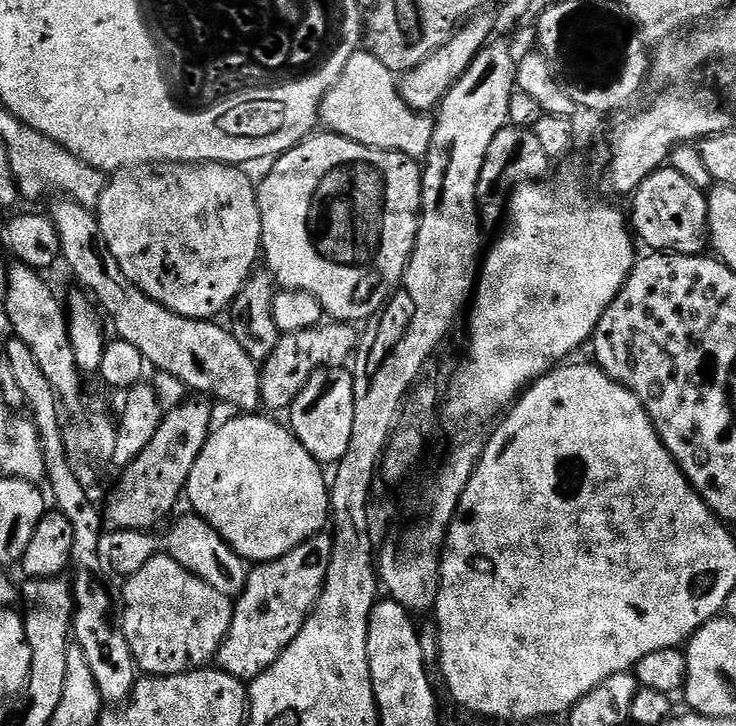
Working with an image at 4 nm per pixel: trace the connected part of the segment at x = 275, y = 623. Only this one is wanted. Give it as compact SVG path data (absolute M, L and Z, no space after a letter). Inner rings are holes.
M321 534L311 536L294 550L282 554L282 558L257 563L248 573L248 585L244 587L244 593L235 597L232 625L222 646L216 652L215 667L234 678L251 682L259 678L267 668L274 666L274 662L278 662L282 650L286 650L286 646L290 646L290 642L294 642L294 638L298 638L298 630L302 630L306 618L318 602L324 589L326 574L330 570L331 557L331 535Z

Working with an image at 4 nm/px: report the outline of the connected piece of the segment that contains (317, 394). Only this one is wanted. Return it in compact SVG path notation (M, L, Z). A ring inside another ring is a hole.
M344 366L319 368L302 386L302 394L294 398L290 409L292 433L306 446L306 450L321 465L335 466L350 447L350 434L354 431L354 378Z

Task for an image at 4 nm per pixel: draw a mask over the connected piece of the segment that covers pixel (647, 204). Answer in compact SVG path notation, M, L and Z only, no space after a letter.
M665 166L651 172L638 185L630 203L631 231L641 245L649 244L652 252L698 256L709 247L707 195L698 190L698 186L690 186L690 182L686 182L686 178L682 178L682 174L675 172L672 167Z

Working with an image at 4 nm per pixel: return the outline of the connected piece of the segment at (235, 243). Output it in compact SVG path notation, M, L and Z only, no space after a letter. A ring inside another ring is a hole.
M142 164L134 168L123 169L111 177L105 183L104 193L100 196L98 205L98 219L100 229L104 235L106 246L110 246L110 254L118 258L118 266L154 302L182 314L186 318L195 320L211 320L219 317L219 312L229 307L236 295L242 290L242 286L247 282L257 267L262 256L260 239L262 238L262 218L258 210L258 198L256 197L257 185L252 184L252 180L247 176L243 167L234 164Z

